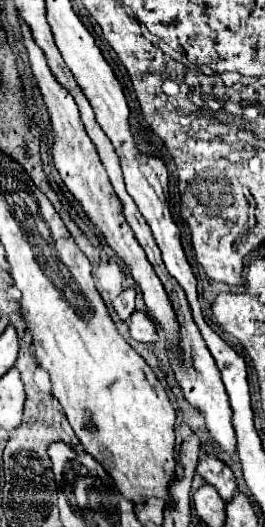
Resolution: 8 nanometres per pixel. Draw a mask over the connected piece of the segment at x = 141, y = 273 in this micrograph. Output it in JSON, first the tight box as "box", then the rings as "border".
{"box":[21,22,177,350],"border":[[[25,22],[21,24],[23,28],[23,40],[25,40],[25,48],[29,52],[29,62],[31,62],[31,70],[33,76],[37,80],[37,86],[43,94],[43,100],[47,104],[51,122],[53,122],[53,134],[55,134],[55,148],[53,148],[53,160],[55,160],[55,168],[59,170],[65,186],[71,190],[71,194],[81,202],[85,214],[93,220],[93,224],[103,232],[103,236],[107,238],[107,244],[117,252],[117,256],[127,264],[127,268],[131,270],[131,276],[135,278],[135,282],[139,284],[147,310],[149,314],[161,324],[161,328],[165,330],[167,336],[167,344],[175,346],[177,350],[177,320],[171,308],[171,302],[163,290],[161,280],[157,278],[153,266],[149,266],[149,260],[145,258],[145,252],[141,250],[141,246],[137,246],[137,238],[133,238],[133,230],[129,230],[129,224],[125,222],[123,210],[121,210],[121,202],[117,198],[117,194],[113,192],[113,186],[109,186],[109,178],[105,174],[105,168],[101,166],[101,160],[97,158],[97,150],[93,146],[93,142],[89,142],[89,136],[85,134],[83,122],[79,118],[79,110],[77,104],[73,100],[73,96],[53,78],[45,56],[41,54],[41,48],[33,42],[29,28],[25,26]]]}

